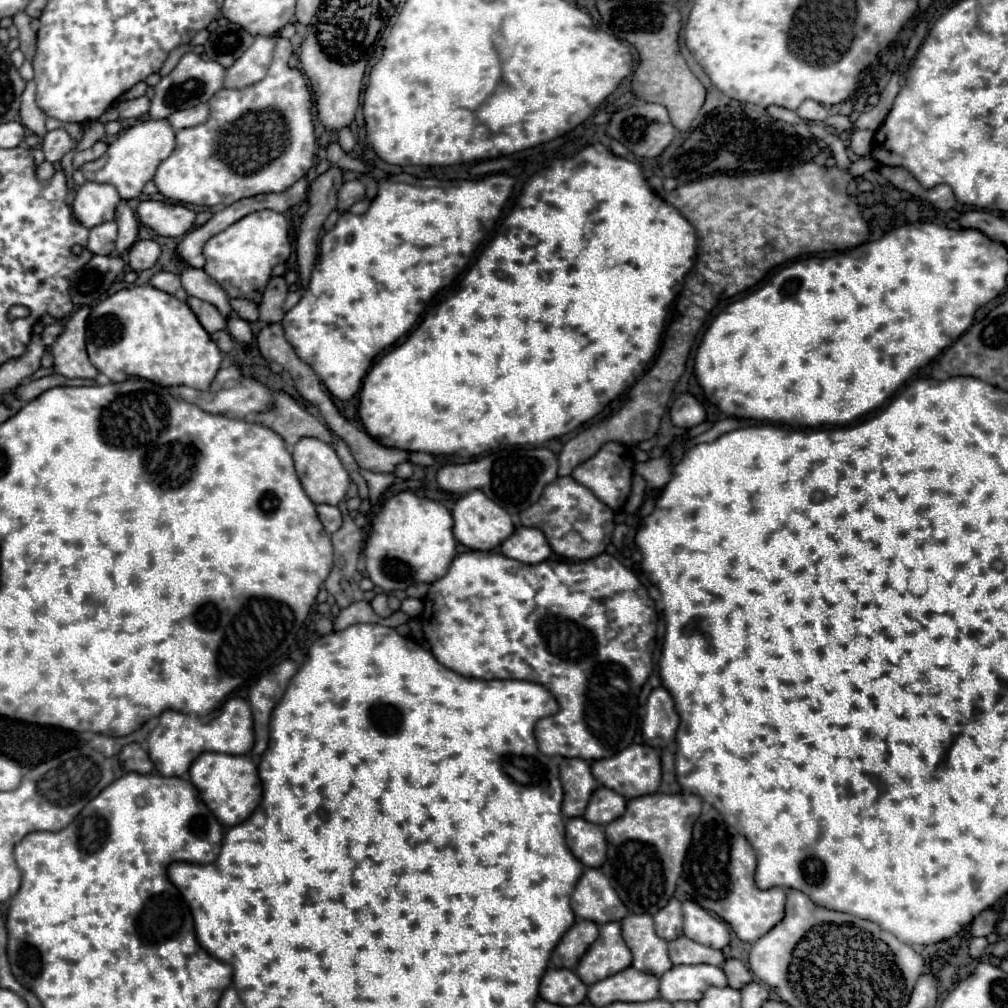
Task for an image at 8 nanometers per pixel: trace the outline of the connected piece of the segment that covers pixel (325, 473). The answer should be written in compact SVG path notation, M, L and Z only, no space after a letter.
M302 438L294 446L292 456L294 456L294 462L296 462L296 474L302 482L302 488L314 504L326 502L326 504L336 506L340 500L344 500L350 478L348 478L348 472L344 470L342 462L338 460L338 456L336 456L336 452L330 444L318 440L318 438Z

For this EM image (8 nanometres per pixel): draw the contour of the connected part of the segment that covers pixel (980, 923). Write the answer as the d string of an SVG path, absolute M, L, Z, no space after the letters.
M984 910L980 916L976 916L976 920L970 924L970 934L972 936L988 936L990 932L996 930L996 920L998 920L998 912L996 910Z

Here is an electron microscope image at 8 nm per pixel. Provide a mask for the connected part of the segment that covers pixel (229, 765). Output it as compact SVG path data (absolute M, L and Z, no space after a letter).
M204 752L194 760L190 768L190 780L198 788L200 798L210 808L210 812L218 818L224 826L236 826L250 818L256 806L262 800L262 784L258 778L256 764L250 756L230 756L220 752Z

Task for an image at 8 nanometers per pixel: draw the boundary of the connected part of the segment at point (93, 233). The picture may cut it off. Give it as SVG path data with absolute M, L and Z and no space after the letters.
M104 222L96 228L90 230L90 238L88 238L88 250L92 254L102 254L108 256L114 252L114 242L118 236L118 228L114 222Z

